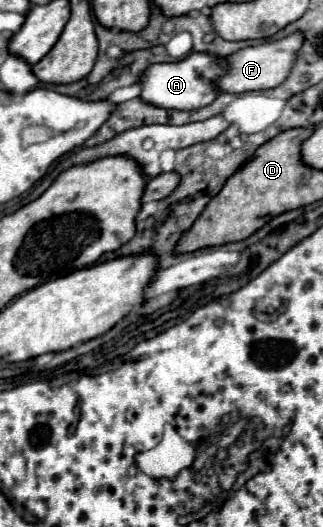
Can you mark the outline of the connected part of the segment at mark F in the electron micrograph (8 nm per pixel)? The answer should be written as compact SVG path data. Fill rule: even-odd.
M292 33L280 41L246 47L246 49L240 49L240 51L224 57L224 61L228 63L228 69L224 71L222 77L216 79L216 83L214 83L216 89L224 91L224 93L246 93L246 91L264 91L264 89L278 87L288 77L290 67L294 65L294 59L296 59L296 51L302 45L302 39L304 39L302 33Z

